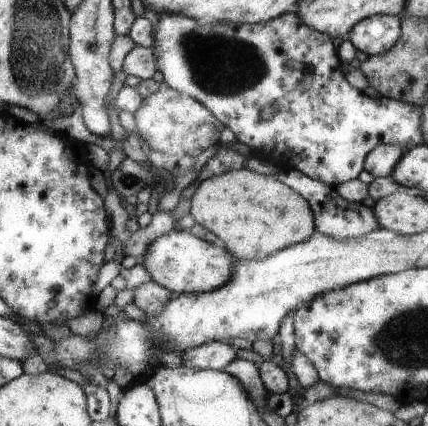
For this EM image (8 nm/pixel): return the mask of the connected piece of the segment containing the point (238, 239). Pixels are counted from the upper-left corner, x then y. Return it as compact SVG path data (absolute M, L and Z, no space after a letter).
M243 168L202 180L192 197L191 214L195 223L204 225L209 231L219 235L229 247L229 251L237 253L239 260L267 259L287 247L306 242L316 233L316 217L312 205L303 195L277 176L263 175Z

